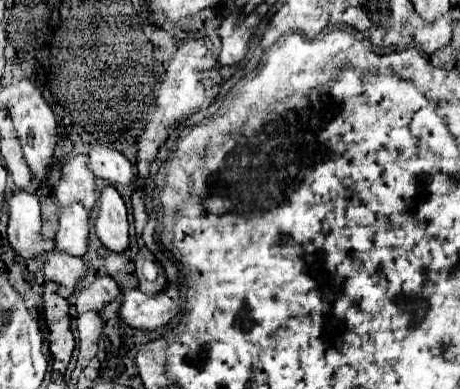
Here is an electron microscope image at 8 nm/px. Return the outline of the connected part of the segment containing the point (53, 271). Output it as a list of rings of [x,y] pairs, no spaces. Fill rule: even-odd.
[[[58,248],[46,254],[46,264],[44,264],[44,278],[52,280],[58,284],[58,294],[62,298],[68,298],[74,292],[76,282],[86,274],[86,266],[82,258],[70,256]]]

